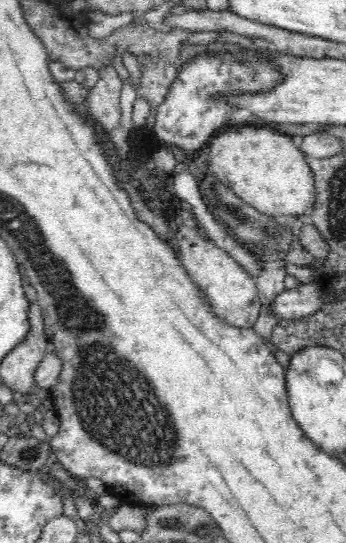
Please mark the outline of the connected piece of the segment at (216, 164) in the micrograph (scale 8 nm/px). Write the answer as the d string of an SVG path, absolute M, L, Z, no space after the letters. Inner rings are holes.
M255 122L223 126L207 140L204 150L209 159L208 162L203 164L207 164L207 169L211 171L217 181L231 189L248 206L255 207L263 214L270 216L290 214L297 217L301 214L307 215L313 210L315 185L313 185L311 167L307 165L305 155L299 150L299 147L293 145L291 137L280 132L274 126L266 126Z

